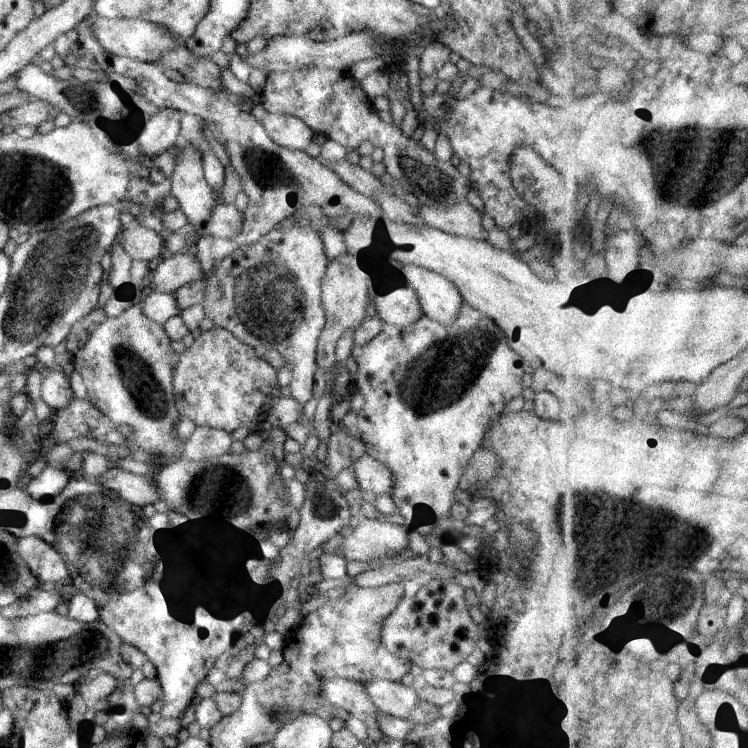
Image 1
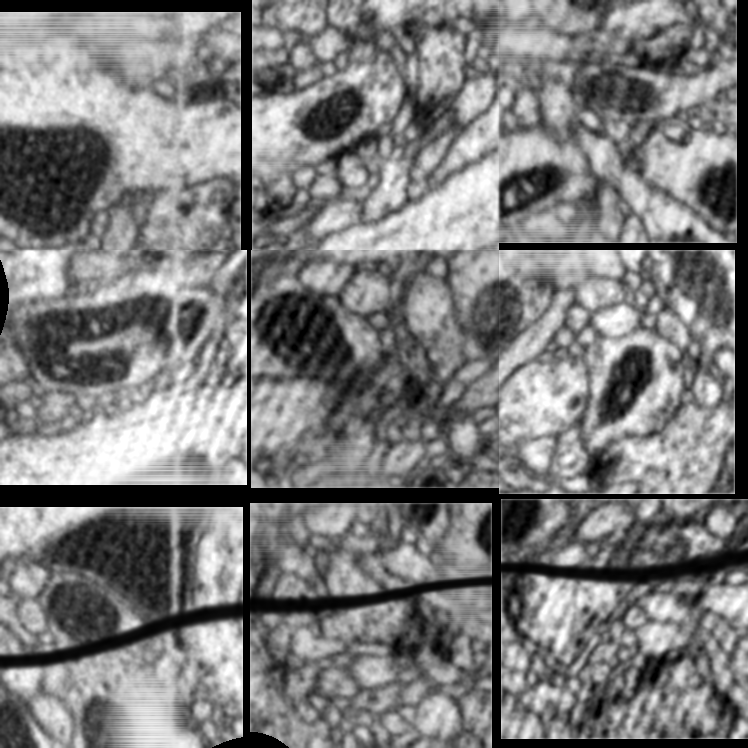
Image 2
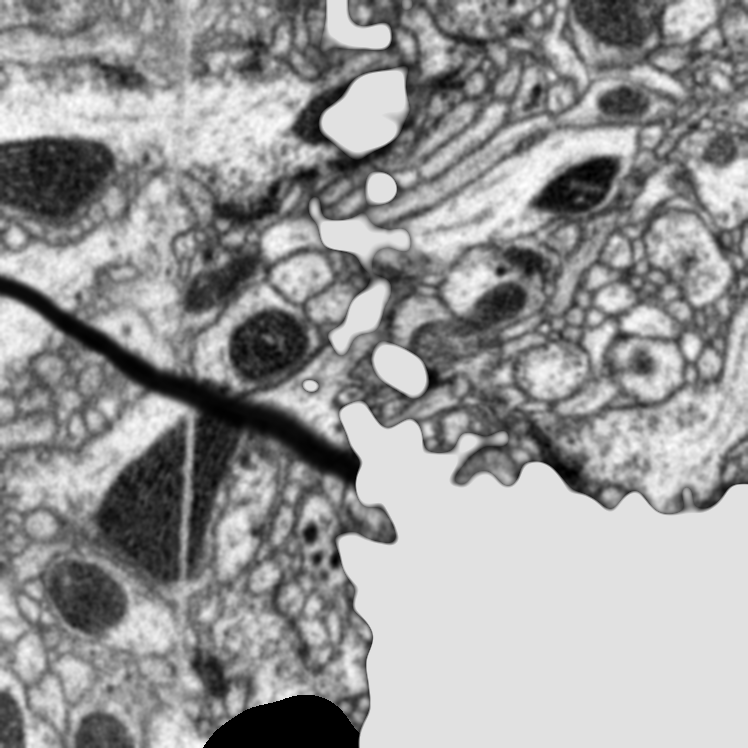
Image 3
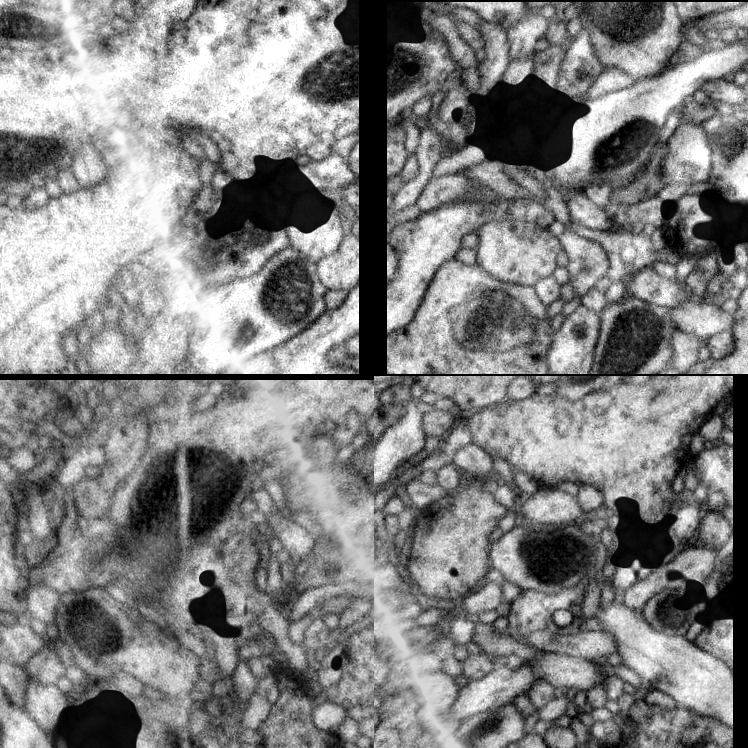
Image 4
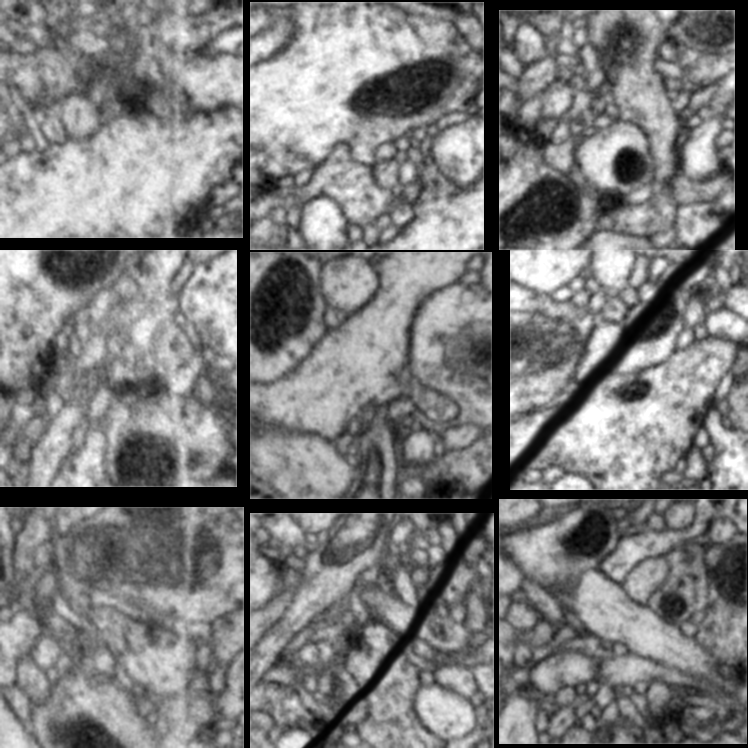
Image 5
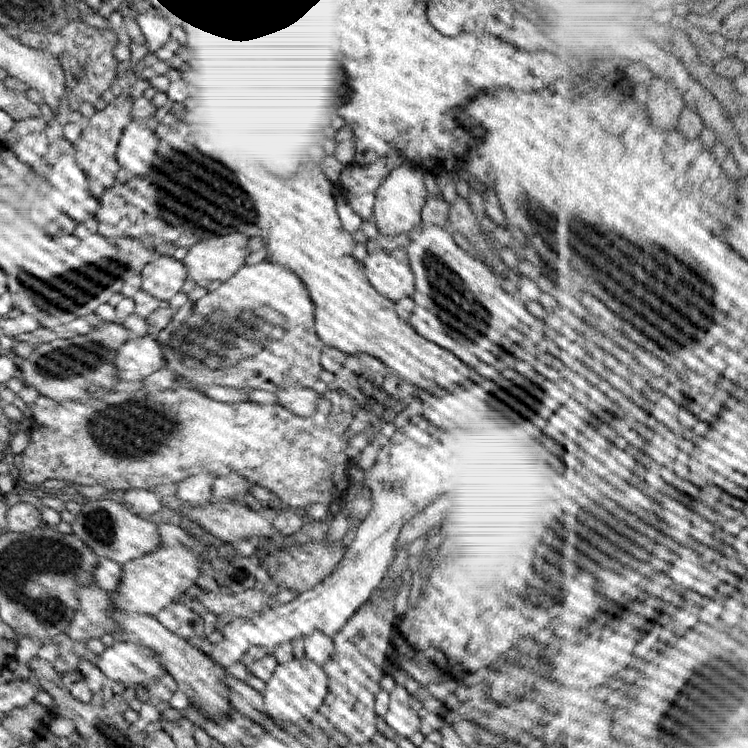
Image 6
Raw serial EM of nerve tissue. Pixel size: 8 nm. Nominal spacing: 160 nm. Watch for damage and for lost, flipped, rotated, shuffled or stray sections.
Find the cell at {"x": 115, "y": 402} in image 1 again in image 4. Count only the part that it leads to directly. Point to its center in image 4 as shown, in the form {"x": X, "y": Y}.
{"x": 686, "y": 347}

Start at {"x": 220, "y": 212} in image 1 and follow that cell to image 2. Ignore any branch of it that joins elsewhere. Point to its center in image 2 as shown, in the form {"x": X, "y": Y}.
{"x": 545, "y": 229}

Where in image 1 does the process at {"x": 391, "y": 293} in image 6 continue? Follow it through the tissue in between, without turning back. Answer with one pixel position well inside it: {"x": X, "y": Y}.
{"x": 394, "y": 301}

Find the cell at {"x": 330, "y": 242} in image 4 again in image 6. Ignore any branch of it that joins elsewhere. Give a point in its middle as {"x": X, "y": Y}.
{"x": 396, "y": 205}

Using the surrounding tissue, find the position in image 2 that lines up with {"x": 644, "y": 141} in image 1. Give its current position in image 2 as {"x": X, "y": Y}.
{"x": 96, "y": 153}

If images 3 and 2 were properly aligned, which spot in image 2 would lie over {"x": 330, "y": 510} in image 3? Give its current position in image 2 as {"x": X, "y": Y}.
{"x": 307, "y": 570}

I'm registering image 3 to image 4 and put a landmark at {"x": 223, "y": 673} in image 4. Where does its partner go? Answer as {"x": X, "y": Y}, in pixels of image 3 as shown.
{"x": 221, "y": 638}

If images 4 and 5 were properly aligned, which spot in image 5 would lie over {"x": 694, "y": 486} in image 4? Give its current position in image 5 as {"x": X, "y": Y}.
{"x": 704, "y": 474}

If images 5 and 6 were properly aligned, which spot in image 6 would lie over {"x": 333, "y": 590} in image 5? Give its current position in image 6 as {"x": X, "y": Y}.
{"x": 418, "y": 568}

